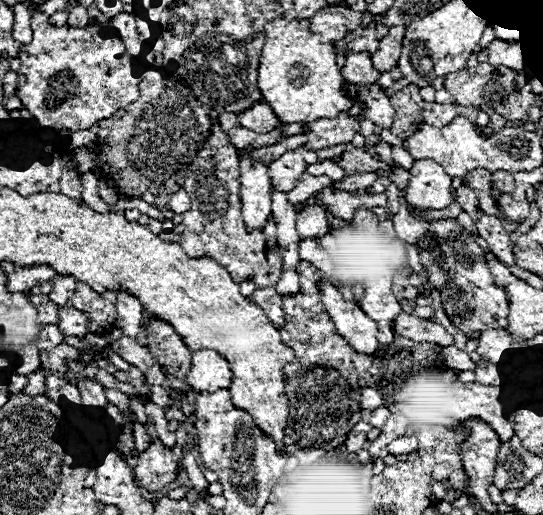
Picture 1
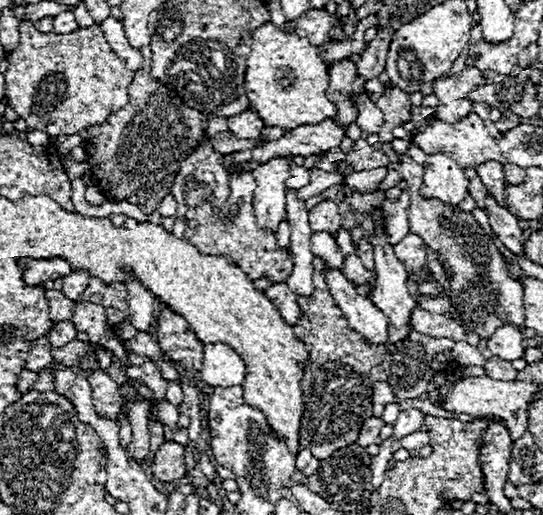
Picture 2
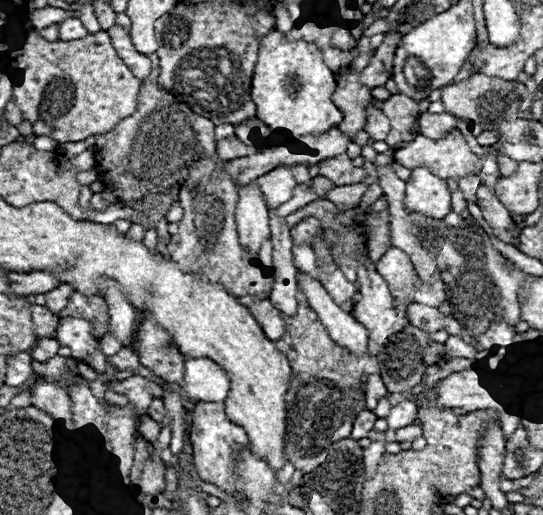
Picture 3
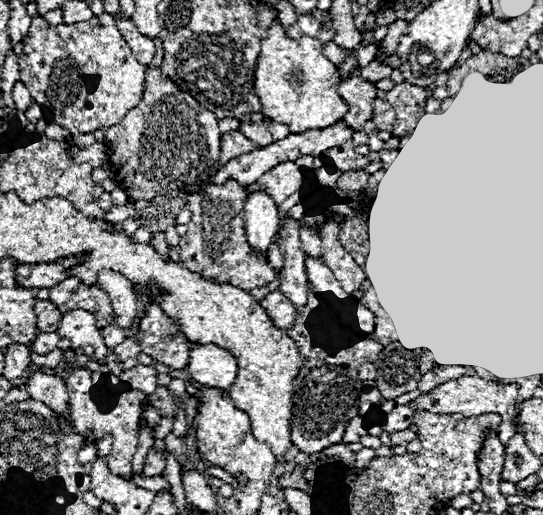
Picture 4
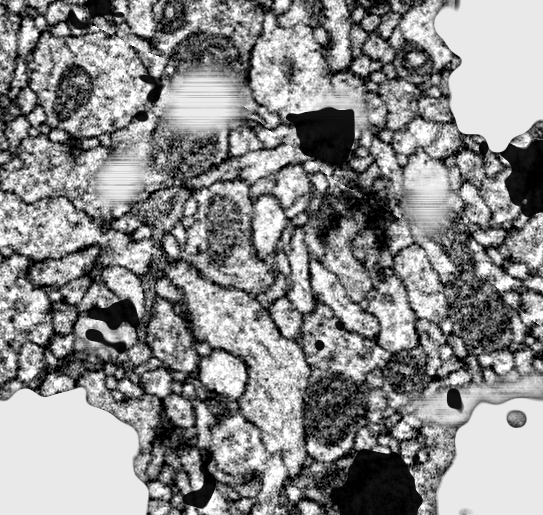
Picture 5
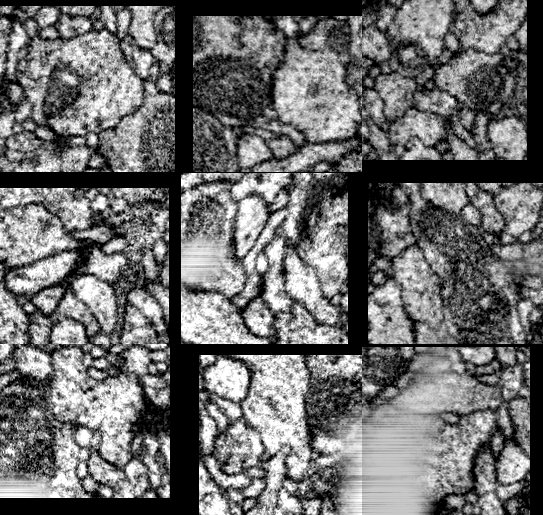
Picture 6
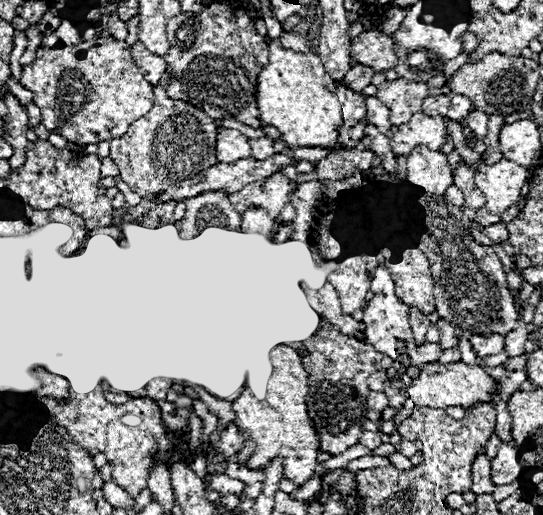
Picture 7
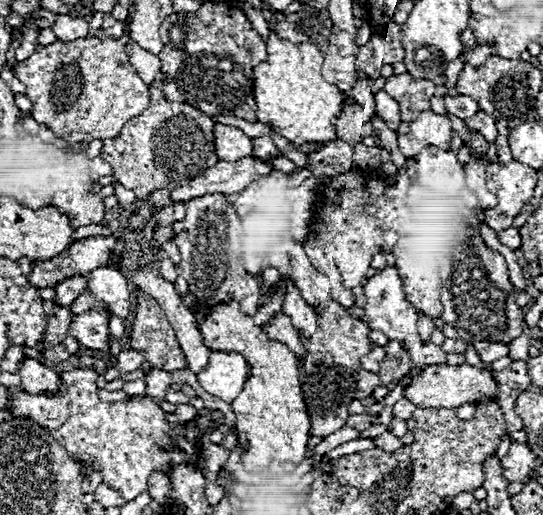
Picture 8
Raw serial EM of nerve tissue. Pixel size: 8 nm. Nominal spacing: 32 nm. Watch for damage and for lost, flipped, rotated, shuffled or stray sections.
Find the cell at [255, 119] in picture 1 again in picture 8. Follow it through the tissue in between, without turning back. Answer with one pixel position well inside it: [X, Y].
[264, 147]

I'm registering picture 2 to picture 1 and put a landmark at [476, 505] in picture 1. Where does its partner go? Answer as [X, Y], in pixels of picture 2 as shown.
[488, 501]

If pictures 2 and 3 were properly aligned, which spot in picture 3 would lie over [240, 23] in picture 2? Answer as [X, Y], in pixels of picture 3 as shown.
[246, 30]

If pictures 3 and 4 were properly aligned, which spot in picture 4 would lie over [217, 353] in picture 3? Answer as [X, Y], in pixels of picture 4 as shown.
[224, 341]

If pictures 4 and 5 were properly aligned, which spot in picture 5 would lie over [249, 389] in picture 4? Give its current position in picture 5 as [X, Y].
[258, 399]

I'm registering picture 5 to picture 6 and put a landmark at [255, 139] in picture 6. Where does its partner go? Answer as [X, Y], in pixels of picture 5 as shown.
[246, 128]

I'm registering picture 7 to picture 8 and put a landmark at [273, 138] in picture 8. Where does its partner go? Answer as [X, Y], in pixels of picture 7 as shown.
[274, 142]

